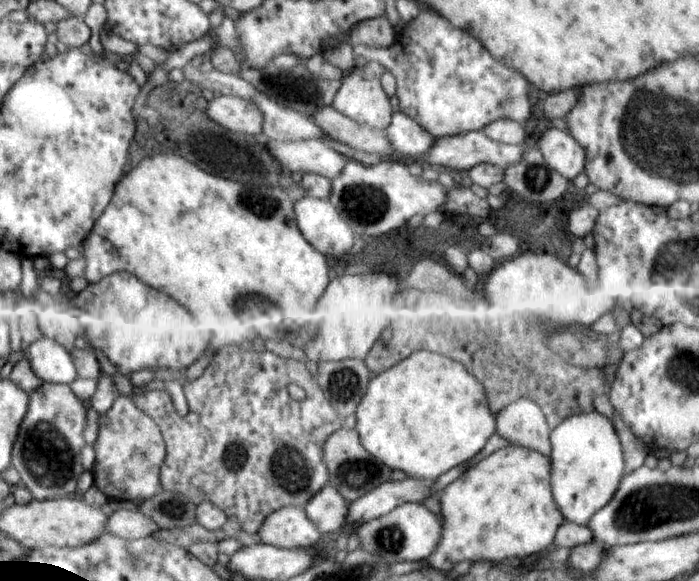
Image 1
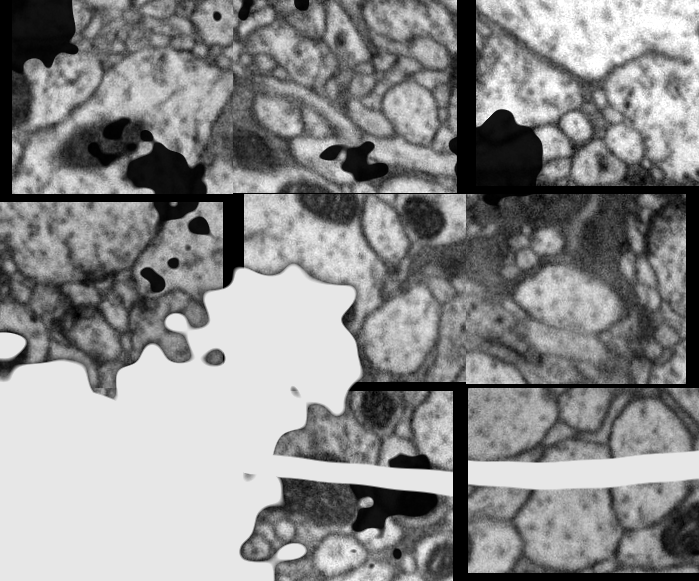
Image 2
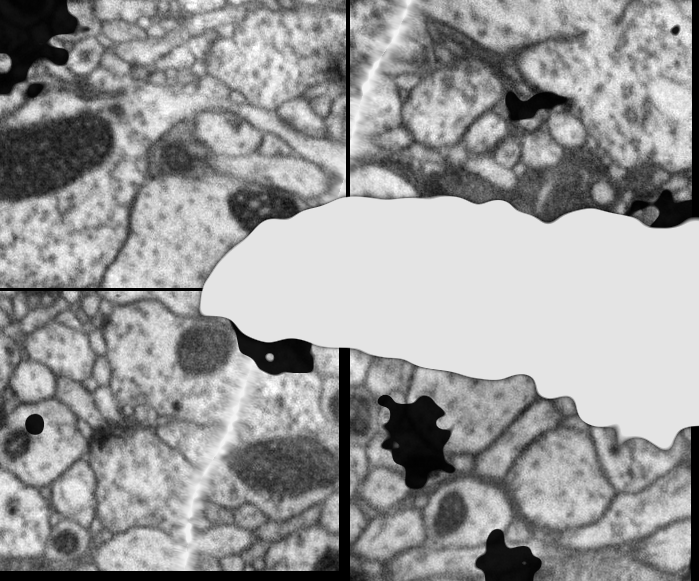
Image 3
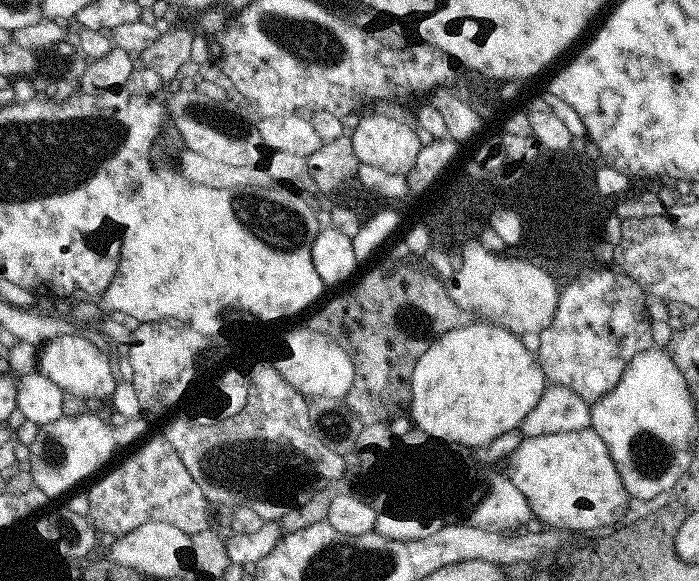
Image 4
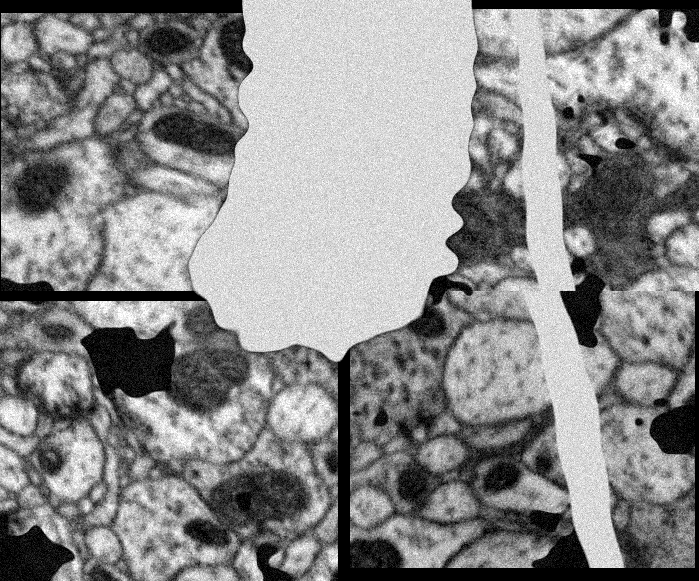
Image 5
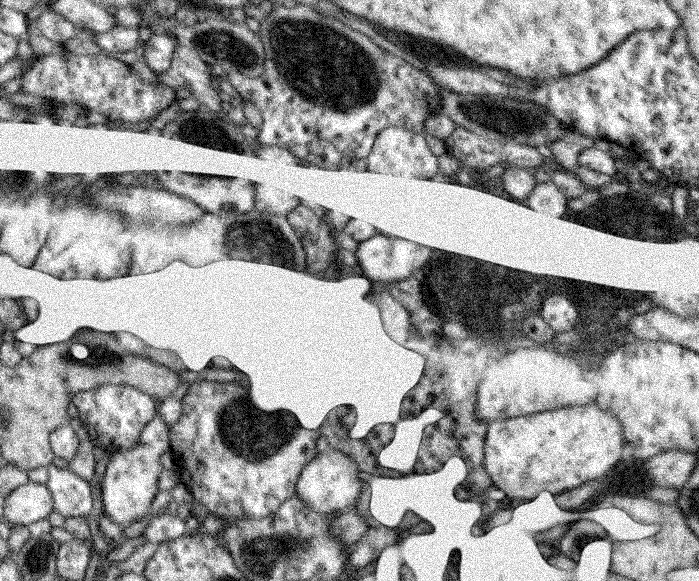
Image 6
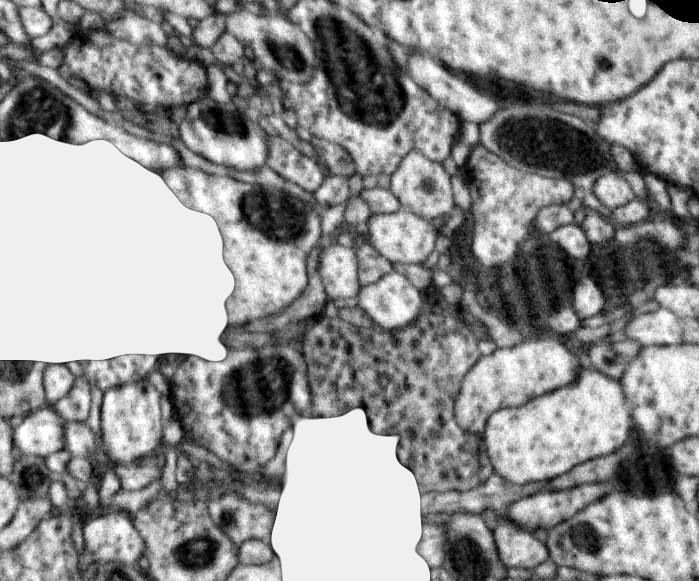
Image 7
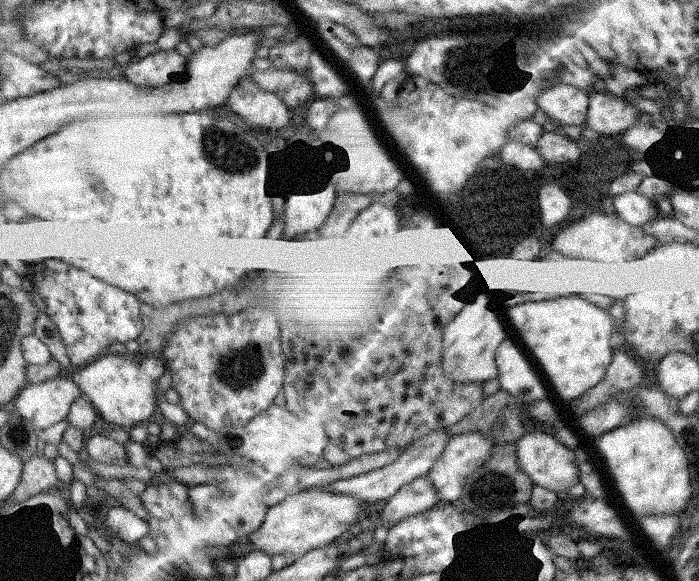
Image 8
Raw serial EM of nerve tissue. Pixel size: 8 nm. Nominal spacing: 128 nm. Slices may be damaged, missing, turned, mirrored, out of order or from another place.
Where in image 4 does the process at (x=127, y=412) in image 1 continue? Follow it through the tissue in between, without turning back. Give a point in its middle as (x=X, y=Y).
(x=136, y=475)

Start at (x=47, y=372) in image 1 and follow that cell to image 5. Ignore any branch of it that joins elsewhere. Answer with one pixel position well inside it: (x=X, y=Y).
(x=17, y=413)

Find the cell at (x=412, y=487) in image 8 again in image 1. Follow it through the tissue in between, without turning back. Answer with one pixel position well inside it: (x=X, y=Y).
(x=130, y=524)

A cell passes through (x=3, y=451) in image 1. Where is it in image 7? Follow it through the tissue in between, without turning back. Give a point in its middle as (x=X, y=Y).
(x=130, y=421)

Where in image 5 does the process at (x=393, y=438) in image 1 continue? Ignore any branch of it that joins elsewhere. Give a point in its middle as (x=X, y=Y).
(x=495, y=372)

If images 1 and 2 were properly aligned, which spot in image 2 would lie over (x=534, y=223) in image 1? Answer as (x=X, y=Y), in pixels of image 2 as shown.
(x=588, y=218)

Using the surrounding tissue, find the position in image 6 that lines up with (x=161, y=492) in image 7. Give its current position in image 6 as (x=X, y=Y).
(x=170, y=548)

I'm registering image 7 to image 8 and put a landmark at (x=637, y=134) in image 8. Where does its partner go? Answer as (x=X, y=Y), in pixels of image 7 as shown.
(x=673, y=231)

